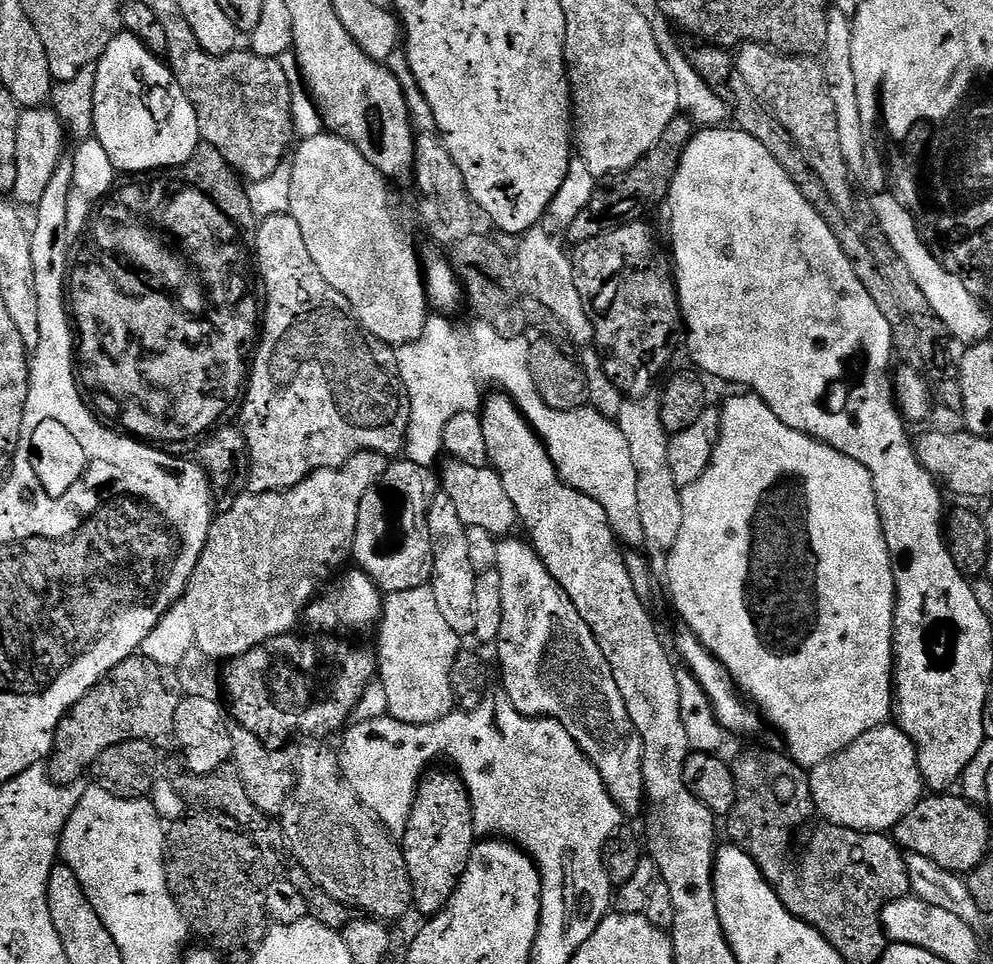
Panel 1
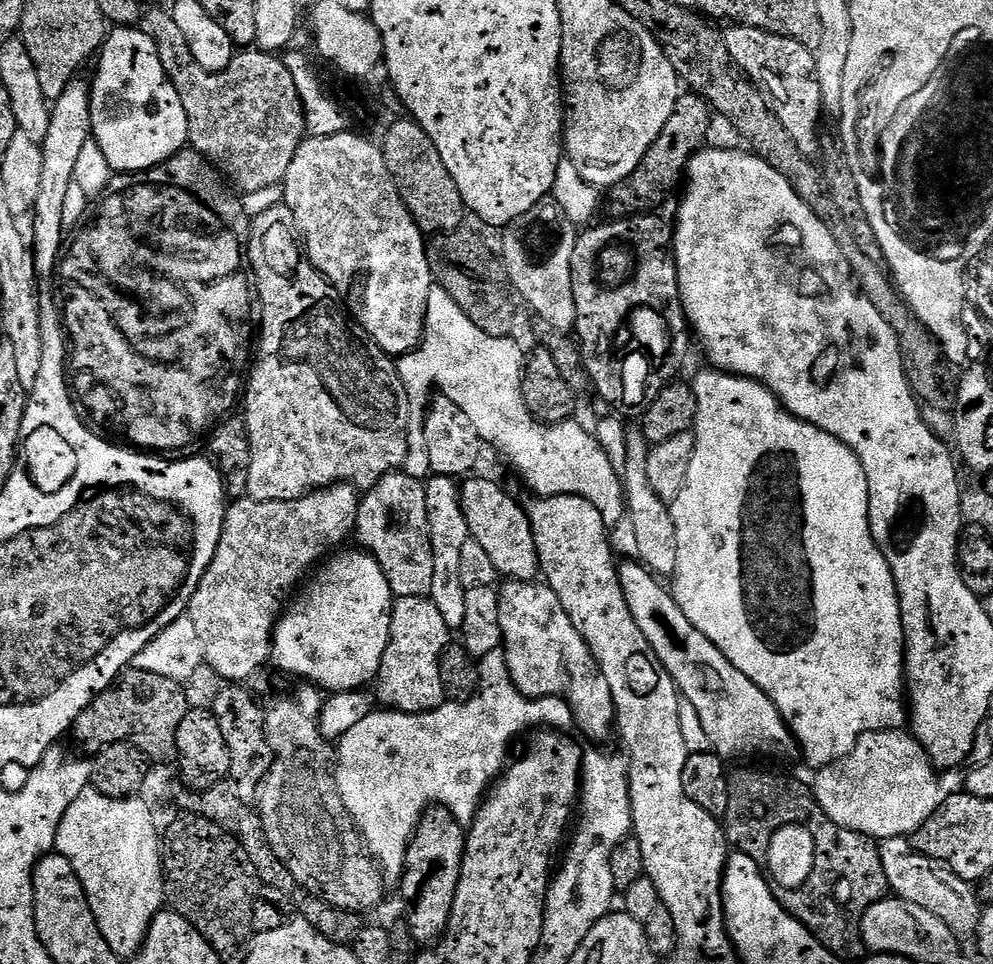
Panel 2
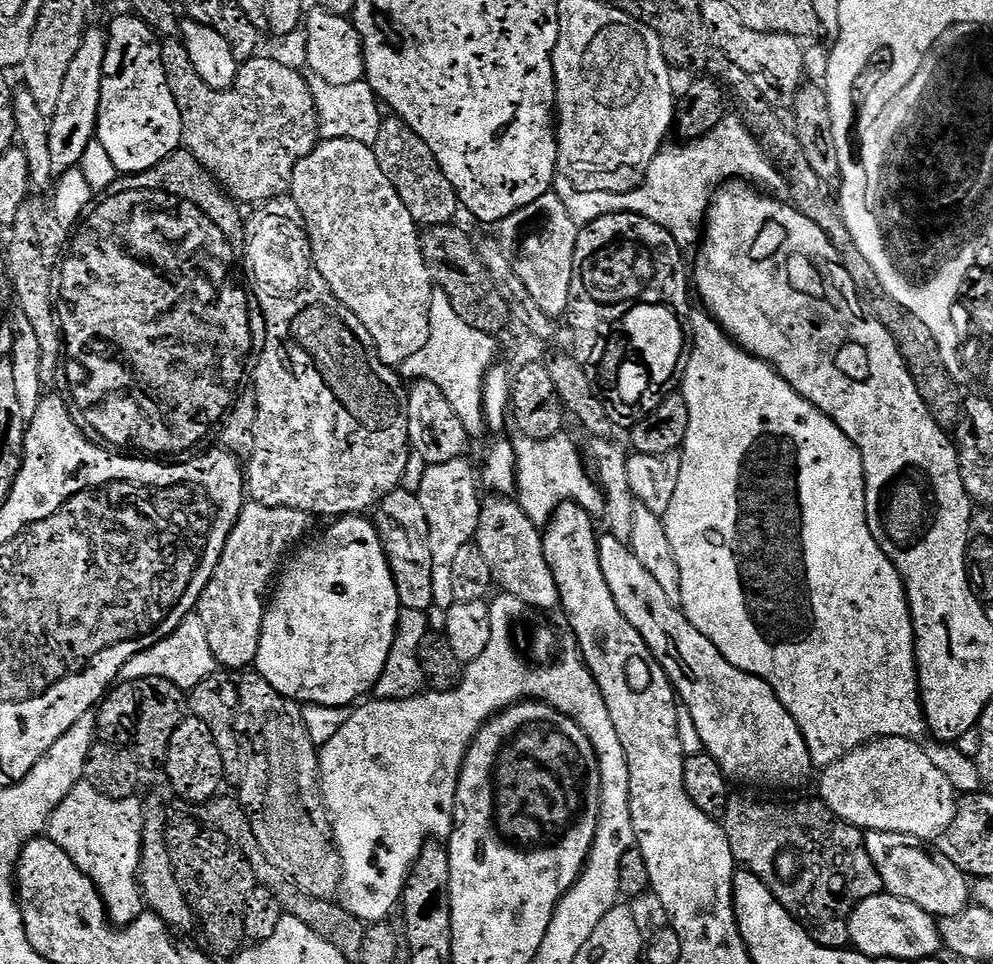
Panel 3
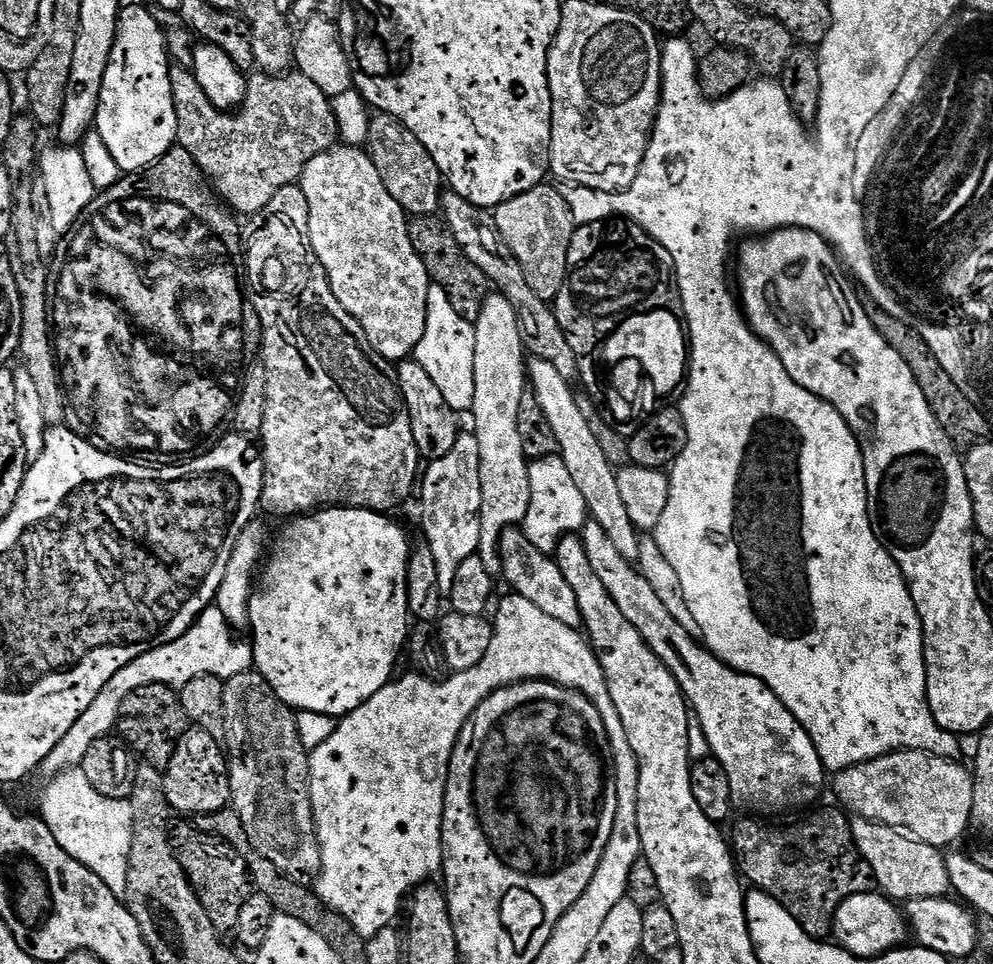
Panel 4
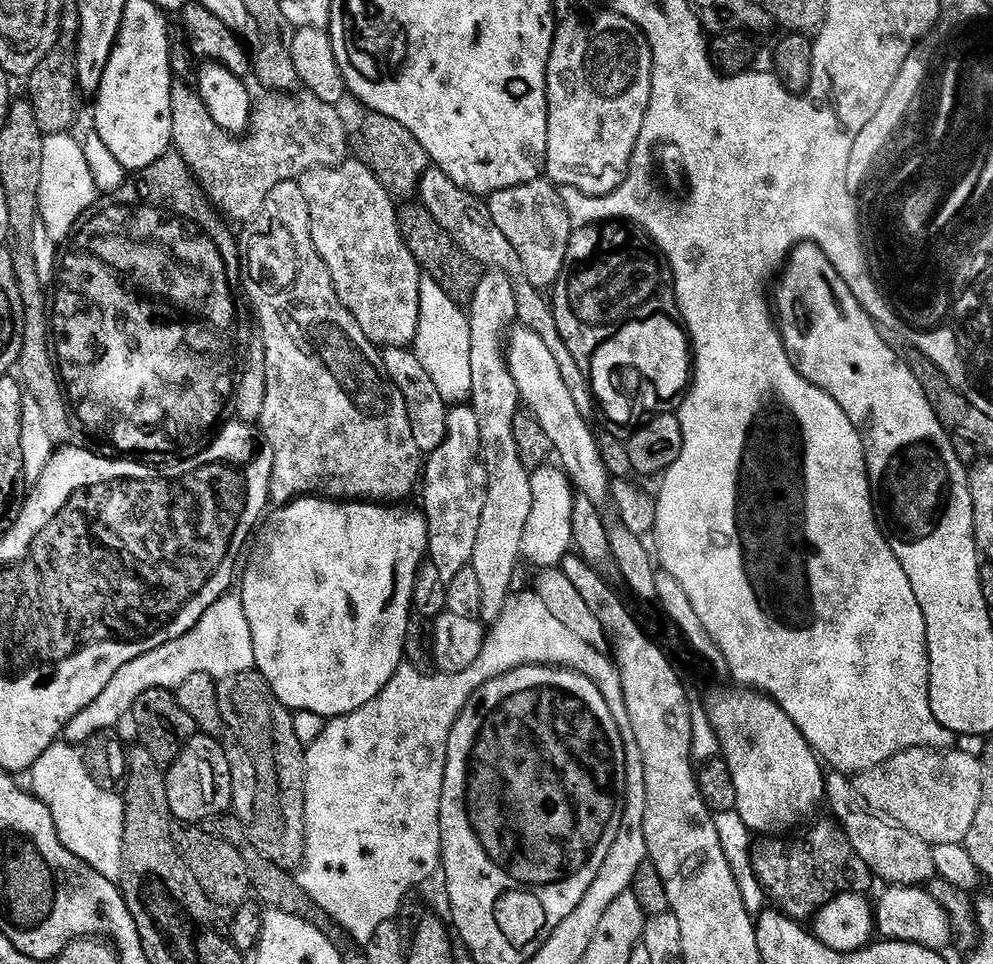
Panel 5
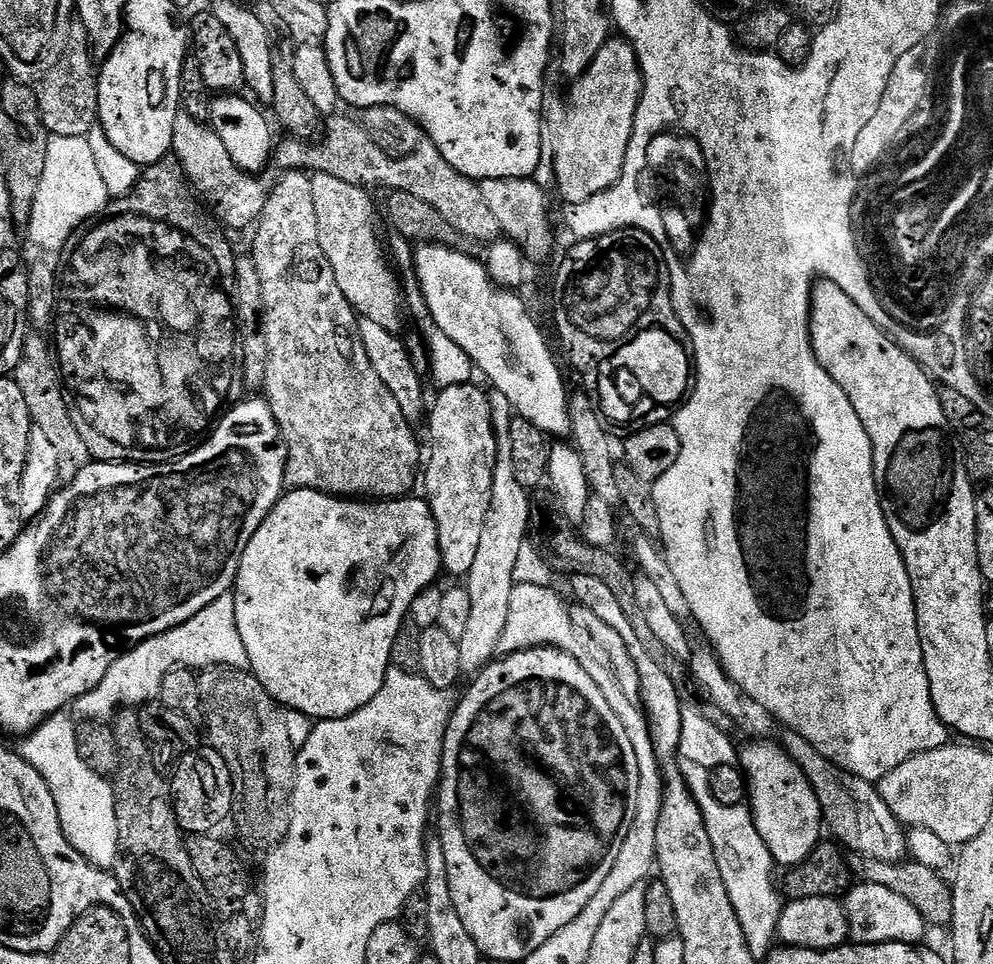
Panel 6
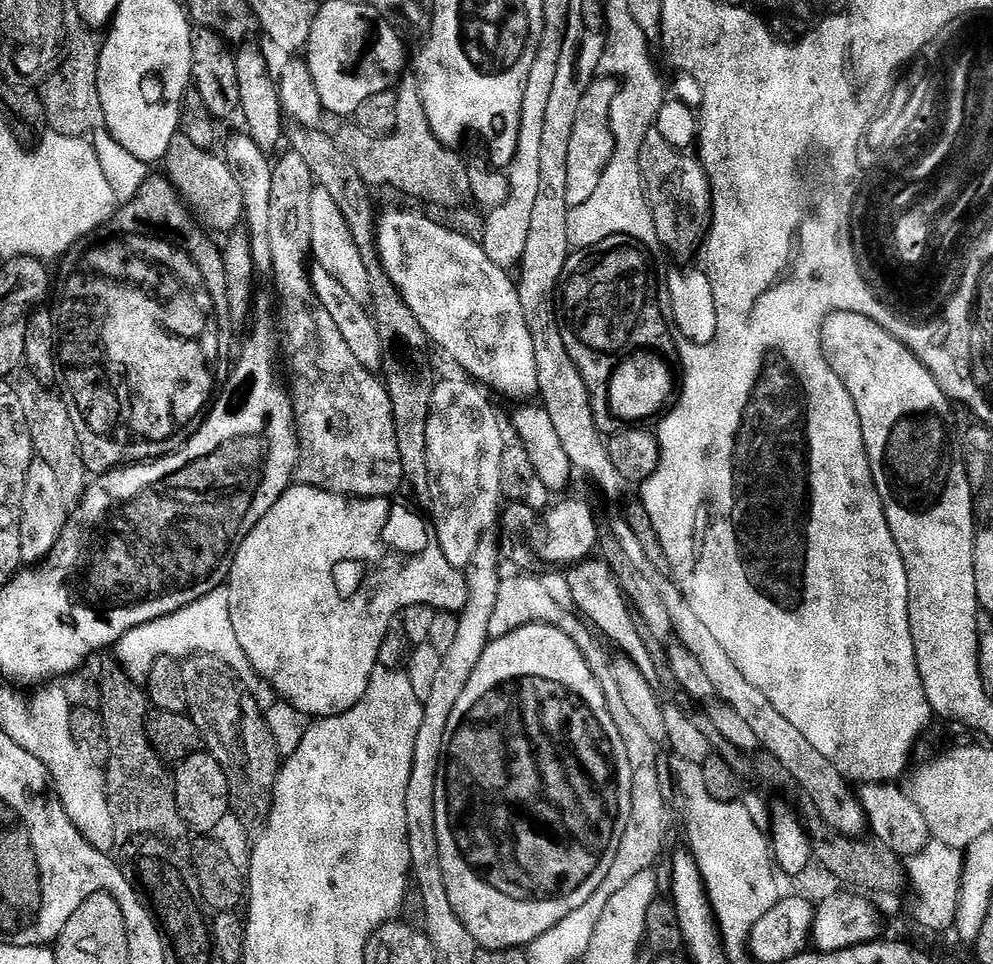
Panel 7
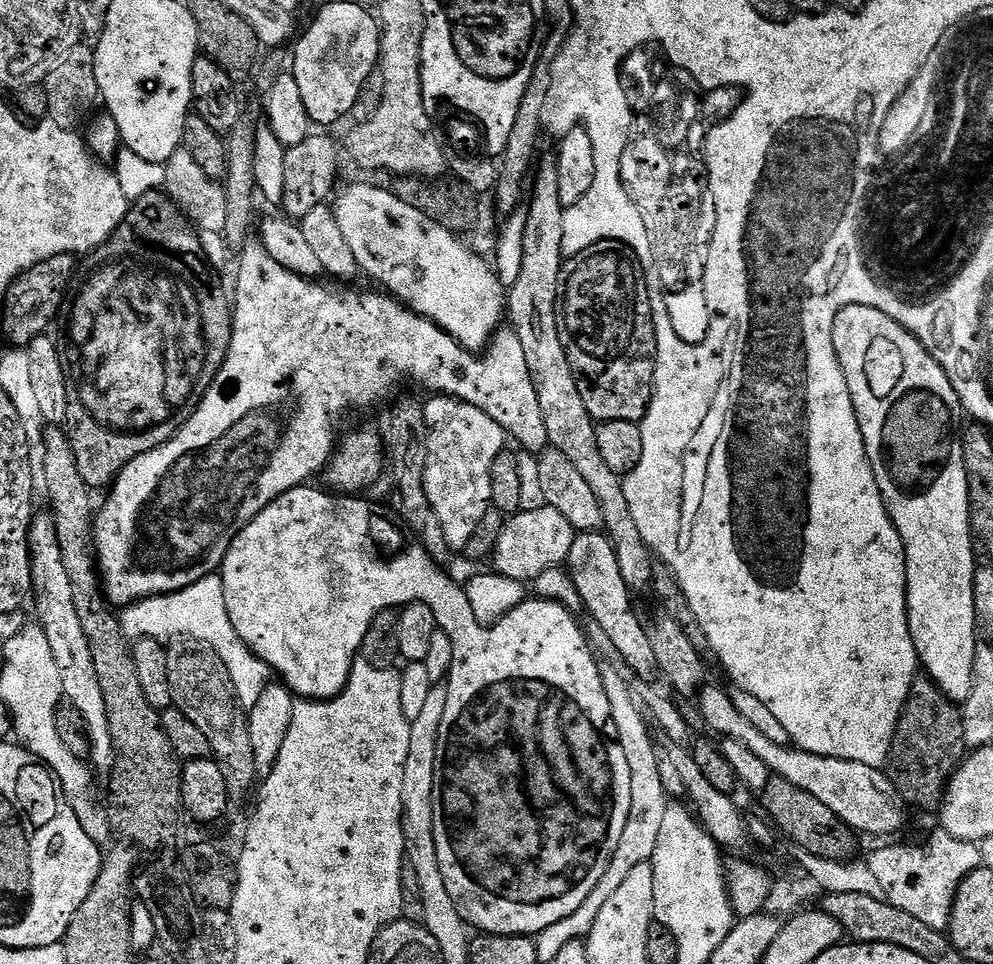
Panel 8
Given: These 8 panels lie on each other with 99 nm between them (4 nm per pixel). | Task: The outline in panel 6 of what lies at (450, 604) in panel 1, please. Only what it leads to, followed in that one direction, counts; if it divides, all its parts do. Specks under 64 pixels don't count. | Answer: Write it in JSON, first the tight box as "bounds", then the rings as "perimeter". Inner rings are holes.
{"bounds":[422,382,498,577],"perimeter":[[[469,382],[459,384],[458,386],[450,386],[449,388],[439,389],[435,394],[436,401],[431,401],[430,411],[426,416],[426,425],[428,424],[428,436],[432,439],[432,457],[428,460],[428,469],[423,469],[422,484],[424,480],[424,488],[426,499],[430,510],[434,514],[434,522],[438,526],[438,546],[440,547],[440,563],[445,573],[449,572],[452,576],[467,577],[470,566],[474,566],[474,558],[478,555],[478,545],[482,538],[482,526],[486,526],[486,514],[490,510],[490,498],[492,497],[492,471],[496,469],[496,454],[498,451],[498,441],[496,438],[496,429],[492,427],[492,411],[488,406],[488,395],[485,389],[475,388],[475,383]]]}

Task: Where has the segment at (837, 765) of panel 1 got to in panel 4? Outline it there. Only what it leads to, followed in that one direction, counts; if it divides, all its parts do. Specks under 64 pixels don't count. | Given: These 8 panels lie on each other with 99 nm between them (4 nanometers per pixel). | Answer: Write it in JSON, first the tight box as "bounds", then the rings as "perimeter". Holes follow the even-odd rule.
{"bounds":[835,752,974,850],"perimeter":[[[891,752],[848,768],[845,772],[835,773],[836,796],[845,804],[843,807],[849,813],[891,828],[899,828],[916,840],[944,850],[947,849],[947,844],[962,839],[964,831],[969,831],[972,823],[974,776],[963,766],[965,767],[963,763],[955,760],[933,756],[931,752]]]}

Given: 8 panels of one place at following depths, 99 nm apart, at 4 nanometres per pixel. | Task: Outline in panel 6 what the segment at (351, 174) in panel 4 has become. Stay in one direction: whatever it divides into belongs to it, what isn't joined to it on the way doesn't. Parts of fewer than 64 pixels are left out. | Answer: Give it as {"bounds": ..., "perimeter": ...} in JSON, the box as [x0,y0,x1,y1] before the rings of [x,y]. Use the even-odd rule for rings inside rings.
{"bounds":[312,172,402,330],"perimeter":[[[325,172],[315,173],[312,185],[314,214],[318,214],[318,242],[322,246],[322,254],[326,254],[326,262],[330,262],[330,270],[334,270],[338,290],[346,294],[346,302],[350,302],[357,317],[391,330],[399,329],[402,292],[400,296],[400,284],[376,237],[378,204],[359,184],[342,182],[342,178],[334,178]]]}

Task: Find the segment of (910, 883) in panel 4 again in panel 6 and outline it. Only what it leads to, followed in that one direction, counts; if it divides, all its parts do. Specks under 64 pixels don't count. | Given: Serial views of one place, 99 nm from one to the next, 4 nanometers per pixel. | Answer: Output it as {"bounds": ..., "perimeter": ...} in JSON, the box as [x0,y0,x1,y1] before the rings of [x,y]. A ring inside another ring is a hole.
{"bounds":[780,731,908,862],"perimeter":[[[785,731],[783,735],[783,738],[780,738],[783,748],[794,758],[794,762],[798,763],[799,768],[806,774],[807,781],[814,788],[827,831],[829,828],[837,836],[835,839],[849,853],[876,859],[878,862],[903,861],[908,856],[905,831],[894,813],[882,802],[877,785],[871,780],[863,780],[842,770],[837,764],[819,754],[814,746],[796,732]]]}

